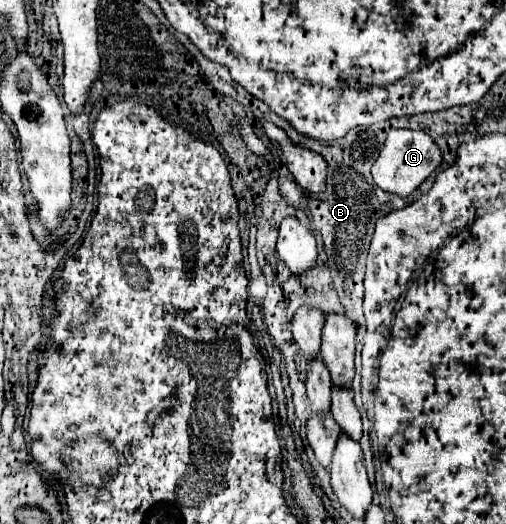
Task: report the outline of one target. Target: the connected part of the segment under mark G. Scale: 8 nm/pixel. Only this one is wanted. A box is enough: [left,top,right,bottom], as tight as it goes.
[373,130,441,196]

